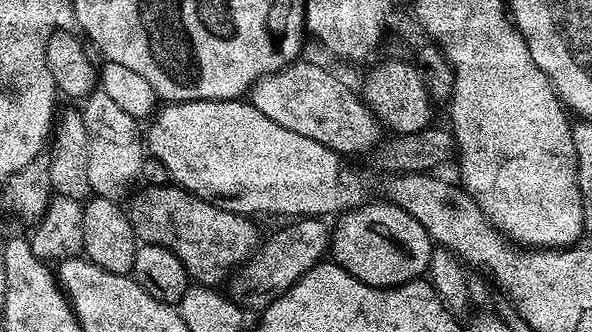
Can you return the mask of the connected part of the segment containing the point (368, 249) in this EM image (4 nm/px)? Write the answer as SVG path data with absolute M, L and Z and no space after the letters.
M382 201L383 203L364 202L362 205L344 211L334 220L329 244L330 258L339 267L343 267L357 281L374 287L400 287L403 283L410 283L427 274L427 266L433 250L431 235L423 226L405 209L396 203Z

